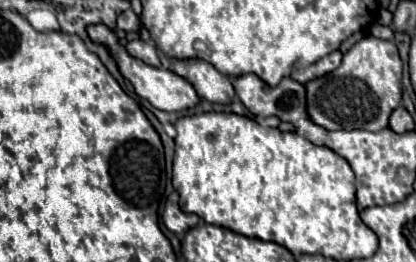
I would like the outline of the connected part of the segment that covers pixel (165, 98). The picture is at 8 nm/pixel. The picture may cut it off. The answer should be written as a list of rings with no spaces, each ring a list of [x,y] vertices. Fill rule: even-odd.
[[[94,27],[94,31],[90,31],[90,35],[94,35],[94,39],[110,39],[110,43],[114,43],[114,51],[118,51],[118,69],[122,71],[122,75],[126,79],[132,81],[134,91],[142,97],[148,99],[156,109],[162,111],[182,111],[182,109],[190,109],[196,107],[202,99],[196,93],[196,89],[190,85],[190,81],[182,75],[176,75],[170,69],[160,69],[160,67],[152,67],[142,63],[140,59],[134,59],[128,55],[128,51],[124,47],[118,45],[118,37],[112,31],[106,31],[106,27]]]

